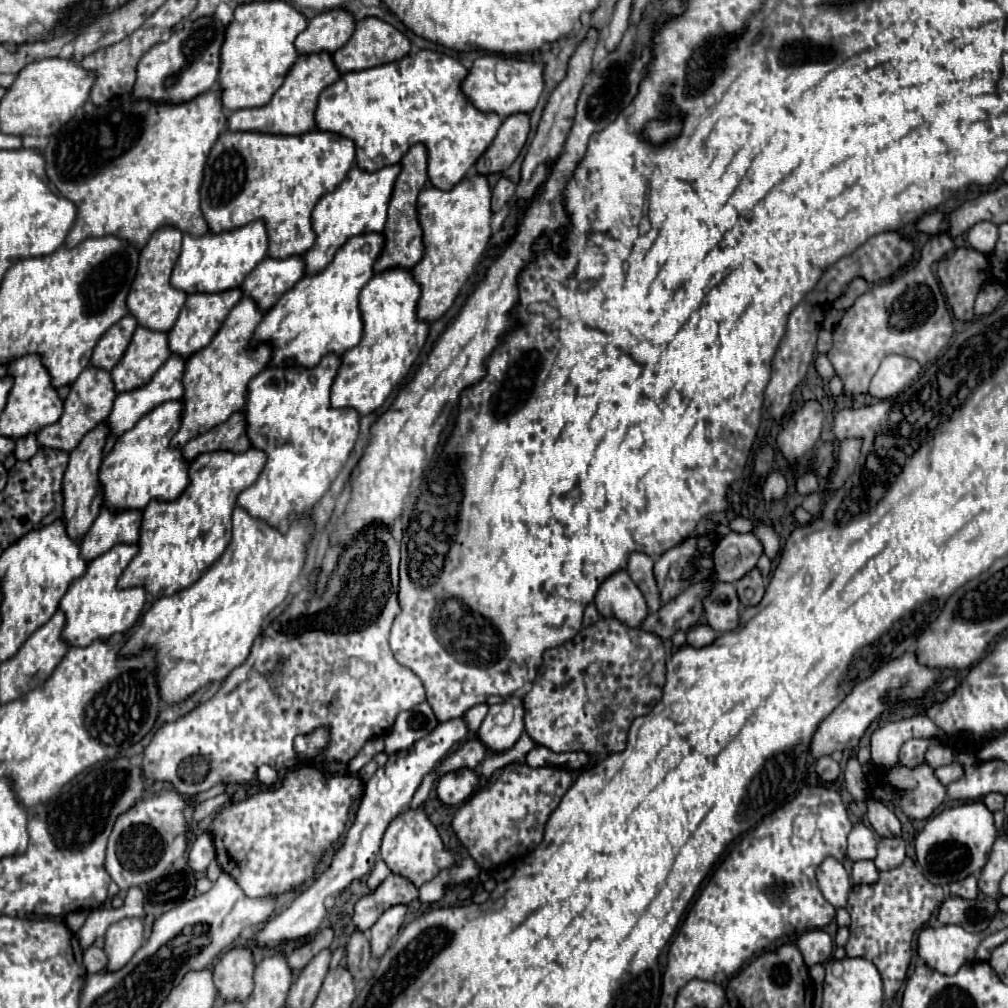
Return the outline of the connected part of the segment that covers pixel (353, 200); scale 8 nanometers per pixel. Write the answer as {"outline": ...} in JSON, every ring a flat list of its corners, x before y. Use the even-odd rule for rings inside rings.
{"outline":[[353,166,347,178,337,186,337,190,325,194,311,214,311,226,315,232,315,244,303,254,305,274,319,274,335,256,335,252,353,236,365,232,383,232,387,220,387,202,391,200,391,186,399,174,399,166,385,166,377,172,365,172]]}

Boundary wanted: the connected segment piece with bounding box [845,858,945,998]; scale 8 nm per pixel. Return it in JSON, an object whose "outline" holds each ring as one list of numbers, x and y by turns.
{"outline":[[905,858,905,862,897,868,879,872,879,880,875,884,855,884,849,892,847,912,851,914,851,936,845,946,847,956,859,956,877,966,887,998,897,994,907,976,915,930,929,920,933,910,941,906,943,898,943,888,931,884,911,858]]}

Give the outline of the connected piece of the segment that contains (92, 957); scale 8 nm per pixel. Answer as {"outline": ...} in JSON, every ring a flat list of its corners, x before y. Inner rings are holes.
{"outline":[[89,946,83,954,83,964,87,968,87,974,95,974,95,972,101,972,105,970,105,964,107,964,107,956,101,948,97,946]]}

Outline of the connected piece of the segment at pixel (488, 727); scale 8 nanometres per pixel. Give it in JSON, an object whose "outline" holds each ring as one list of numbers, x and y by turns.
{"outline":[[509,696,509,698,505,698,505,702,511,702,515,706,515,714,513,714,511,724,505,728,495,724,493,718,501,710,501,704,495,704,495,706,489,706,487,718,483,720,483,724,477,732,477,736,483,738,483,742,487,742,487,748,493,752,503,752,503,750,511,748,525,730,525,726,523,726,523,700,519,696]]}

